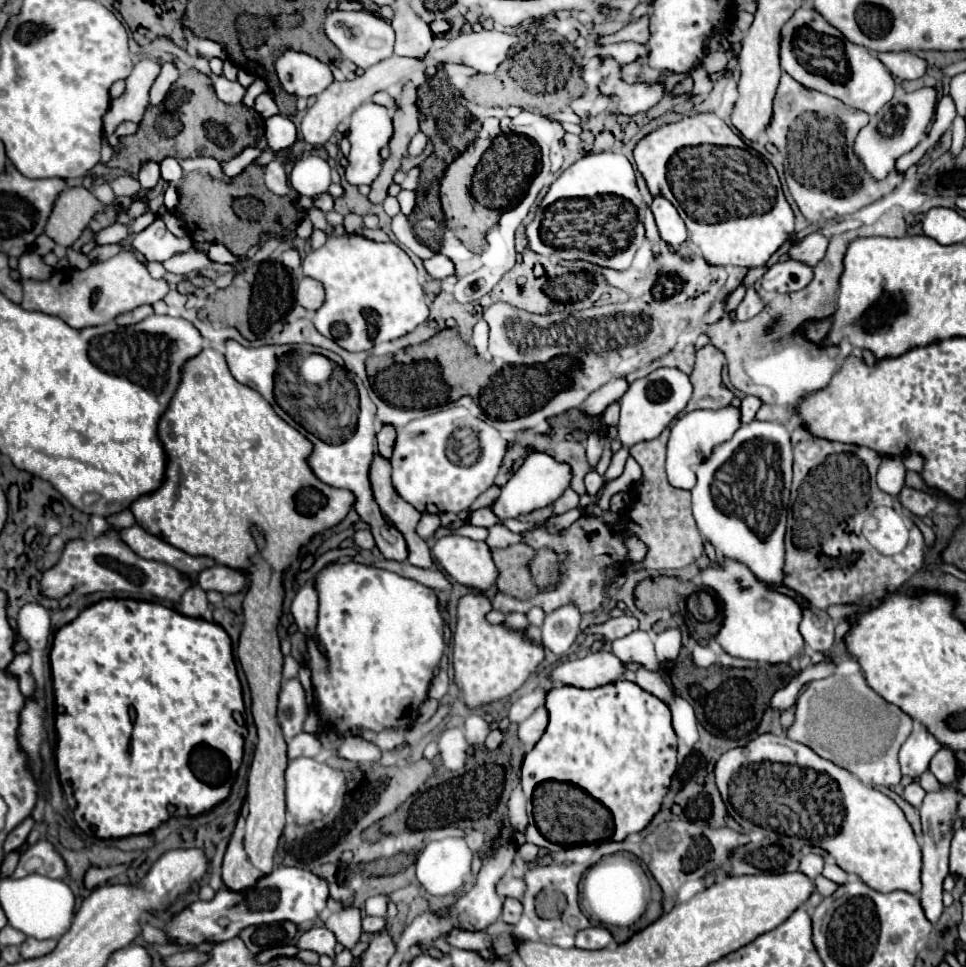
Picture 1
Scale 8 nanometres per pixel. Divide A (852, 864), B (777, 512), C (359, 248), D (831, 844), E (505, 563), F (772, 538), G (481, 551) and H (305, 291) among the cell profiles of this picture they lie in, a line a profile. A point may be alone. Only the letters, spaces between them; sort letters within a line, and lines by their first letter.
A D
B F
C
E
G
H

